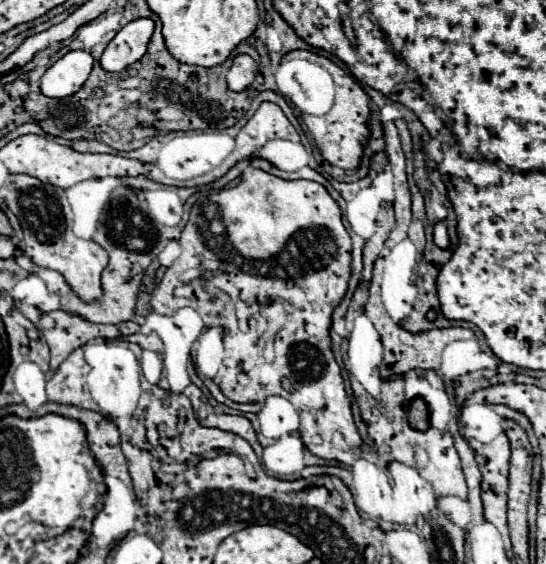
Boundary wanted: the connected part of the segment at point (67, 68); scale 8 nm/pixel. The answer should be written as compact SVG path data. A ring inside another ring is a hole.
M69 51L59 61L55 61L41 77L41 93L53 99L75 95L87 81L91 67L93 57L89 55L89 51Z

